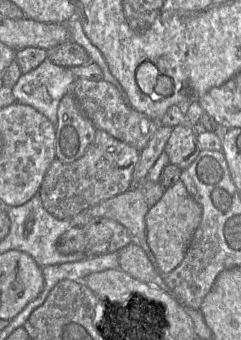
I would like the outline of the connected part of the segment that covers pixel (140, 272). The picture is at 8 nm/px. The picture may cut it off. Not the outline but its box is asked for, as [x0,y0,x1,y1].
[117,242,165,288]

